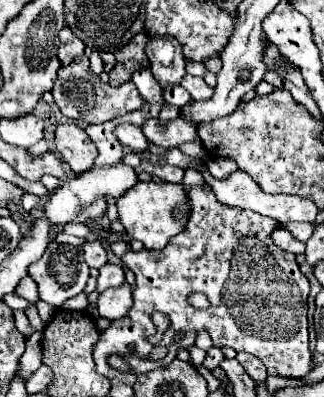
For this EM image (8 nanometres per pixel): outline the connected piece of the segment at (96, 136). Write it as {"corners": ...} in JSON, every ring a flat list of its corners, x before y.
{"corners":[[122,115,116,121,108,121,104,125,88,125,86,133,90,135,90,139,94,141,96,149,98,149,98,157,96,157,96,165,110,165,110,163,120,163,122,161,122,147,114,135,114,129,122,123,128,123,128,117]]}

